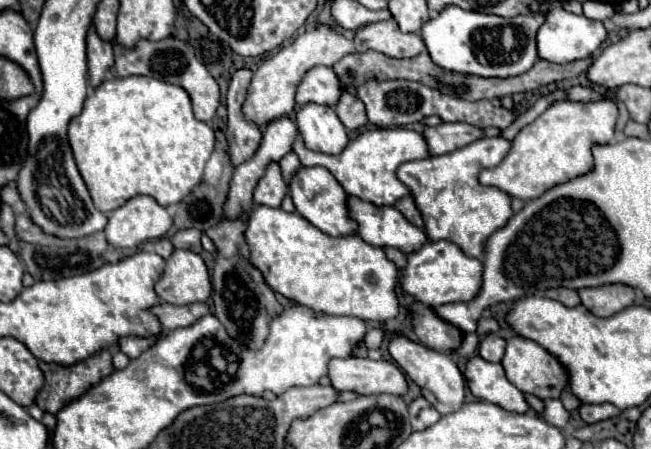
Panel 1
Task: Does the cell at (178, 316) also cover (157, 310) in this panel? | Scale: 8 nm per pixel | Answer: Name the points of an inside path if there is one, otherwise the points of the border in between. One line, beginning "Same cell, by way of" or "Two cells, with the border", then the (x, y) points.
Same cell, by way of (168, 311)

